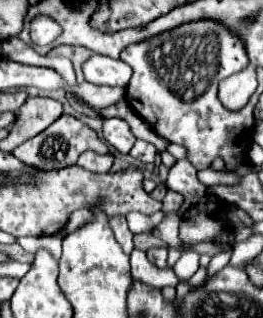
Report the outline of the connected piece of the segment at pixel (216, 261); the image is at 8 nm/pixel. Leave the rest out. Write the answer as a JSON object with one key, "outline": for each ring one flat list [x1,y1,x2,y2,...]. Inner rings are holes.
{"outline":[[221,252,221,254,213,256,213,258,211,258,211,262,209,262,209,266,207,266,207,277,201,285,204,285,207,280,217,272,217,270,225,268,225,266,227,266,227,262,229,262,229,258,231,258,231,252]]}

